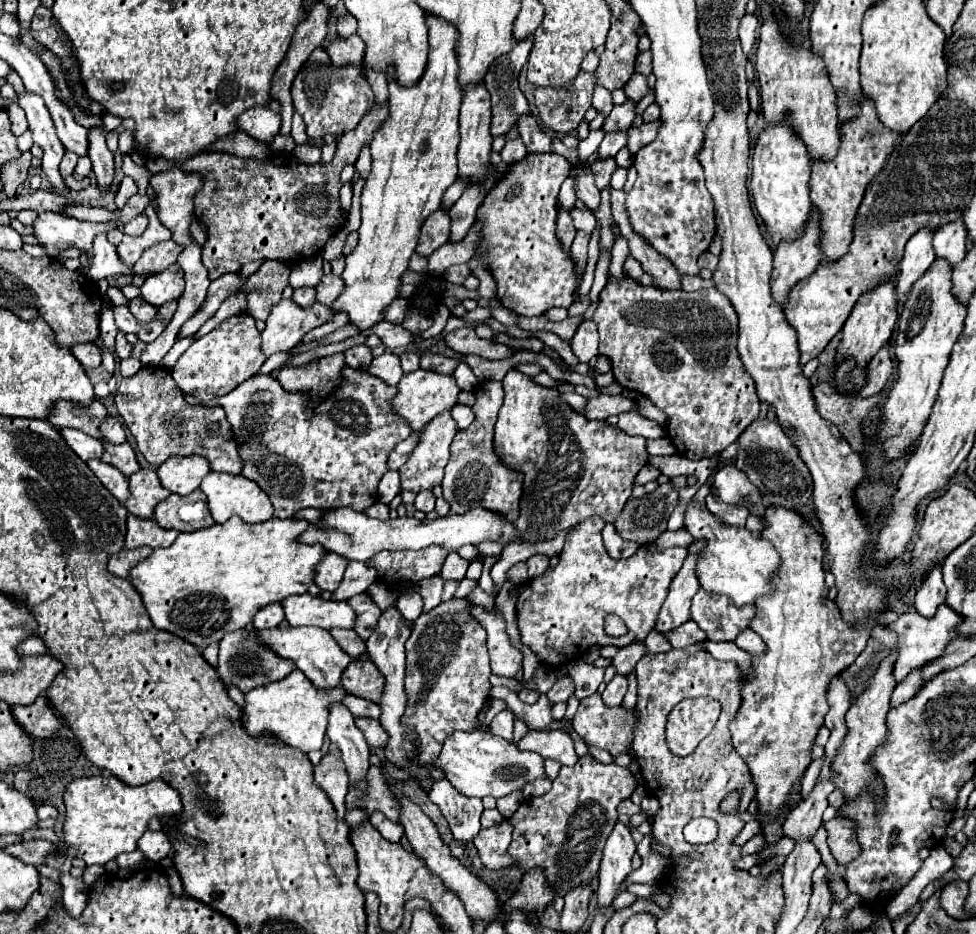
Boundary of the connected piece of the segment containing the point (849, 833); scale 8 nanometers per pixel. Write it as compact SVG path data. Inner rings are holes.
M837 814L833 820L825 822L825 830L829 834L827 844L839 864L849 864L863 852L857 842L857 830L853 828L855 820L843 814Z

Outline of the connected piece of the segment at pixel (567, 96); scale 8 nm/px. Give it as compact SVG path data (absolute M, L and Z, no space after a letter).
M579 72L569 90L557 88L537 88L535 104L541 122L561 134L573 132L583 120L587 108L591 106L593 88L597 86L595 74Z

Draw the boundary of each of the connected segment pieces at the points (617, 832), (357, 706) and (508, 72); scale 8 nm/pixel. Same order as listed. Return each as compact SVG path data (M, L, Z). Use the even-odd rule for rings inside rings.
M621 822L615 824L607 844L603 848L601 868L599 868L599 904L611 906L613 898L617 896L617 886L627 878L631 872L631 858L635 854L635 842L631 832Z
M347 696L343 700L343 704L351 710L353 716L367 716L367 718L375 718L375 720L379 720L379 716L381 716L381 710L375 702L369 702L369 700L363 700L357 696Z
M527 36L523 40L515 40L515 46L511 48L511 52L503 54L503 58L497 58L491 66L491 70L487 70L485 74L485 86L491 94L491 110L493 110L493 122L491 122L491 134L493 136L503 136L509 128L515 126L517 118L521 114L529 114L529 106L527 100L523 96L523 92L517 86L517 76L521 66L527 62L529 52L533 48L533 36Z

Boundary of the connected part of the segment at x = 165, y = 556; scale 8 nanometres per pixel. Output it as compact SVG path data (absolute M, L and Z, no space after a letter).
M233 516L223 524L213 524L211 528L201 528L191 534L179 534L167 548L155 548L147 560L131 568L129 580L141 594L147 614L157 628L167 630L203 650L205 646L219 642L225 632L251 624L253 616L261 608L273 602L283 602L287 596L303 594L311 584L315 584L315 564L319 564L327 552L319 544L303 544L297 540L309 526L311 524L307 520L295 518L271 518L263 524L247 524L239 516Z

